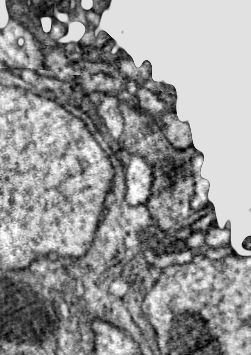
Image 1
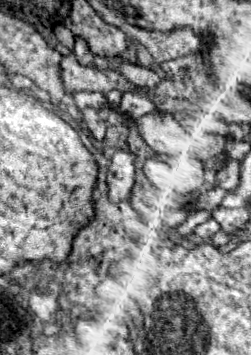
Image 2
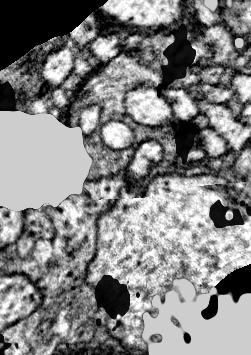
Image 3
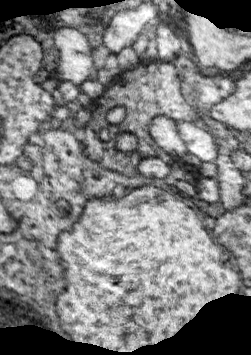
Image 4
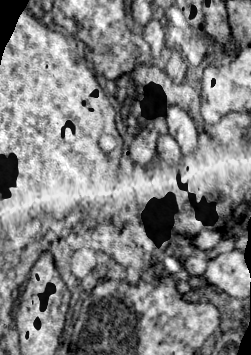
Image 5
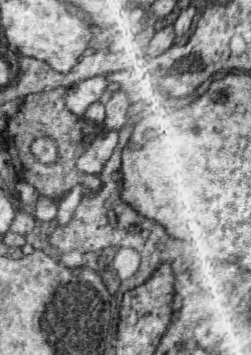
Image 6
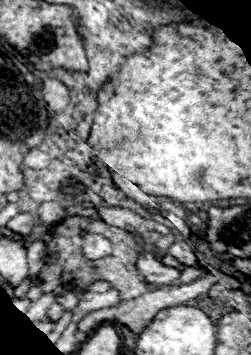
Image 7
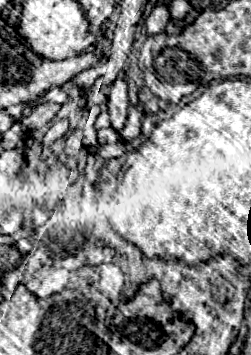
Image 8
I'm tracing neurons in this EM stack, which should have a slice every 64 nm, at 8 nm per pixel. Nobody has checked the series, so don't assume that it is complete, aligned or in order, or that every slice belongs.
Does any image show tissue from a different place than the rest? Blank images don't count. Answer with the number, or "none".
none

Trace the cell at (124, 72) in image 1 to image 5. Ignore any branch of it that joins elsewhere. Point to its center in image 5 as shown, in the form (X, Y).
(177, 69)

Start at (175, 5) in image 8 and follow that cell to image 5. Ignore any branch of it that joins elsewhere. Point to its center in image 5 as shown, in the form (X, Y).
(141, 12)

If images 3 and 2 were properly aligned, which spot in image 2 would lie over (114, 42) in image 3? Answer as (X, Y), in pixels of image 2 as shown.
(244, 104)

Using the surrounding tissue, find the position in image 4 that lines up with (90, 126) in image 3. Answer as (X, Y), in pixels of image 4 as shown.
(113, 121)

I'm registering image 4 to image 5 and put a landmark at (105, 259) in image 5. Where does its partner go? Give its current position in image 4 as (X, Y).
(37, 164)

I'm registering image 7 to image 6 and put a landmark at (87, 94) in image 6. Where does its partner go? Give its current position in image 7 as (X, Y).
(162, 272)

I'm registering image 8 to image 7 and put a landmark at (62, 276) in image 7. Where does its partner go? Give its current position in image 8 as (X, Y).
(29, 147)

